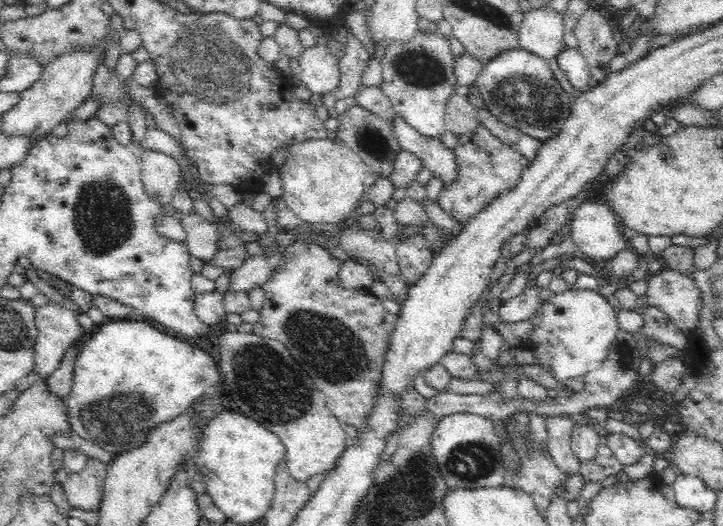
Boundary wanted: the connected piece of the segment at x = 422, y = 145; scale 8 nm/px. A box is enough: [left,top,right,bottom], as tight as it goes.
[389,114,456,185]

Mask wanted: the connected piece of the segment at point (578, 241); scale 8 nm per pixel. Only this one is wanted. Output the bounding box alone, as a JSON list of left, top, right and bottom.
[571,202,629,258]

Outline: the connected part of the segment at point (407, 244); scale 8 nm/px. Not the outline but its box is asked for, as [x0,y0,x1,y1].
[394,235,433,286]

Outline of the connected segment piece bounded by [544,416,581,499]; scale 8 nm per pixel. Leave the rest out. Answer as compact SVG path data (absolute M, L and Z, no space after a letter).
M557 416L544 418L547 430L547 446L553 461L556 463L562 482L553 491L554 497L566 499L568 492L568 481L578 475L581 462L576 458L571 447L570 434L572 434L572 424L575 422L570 416Z

